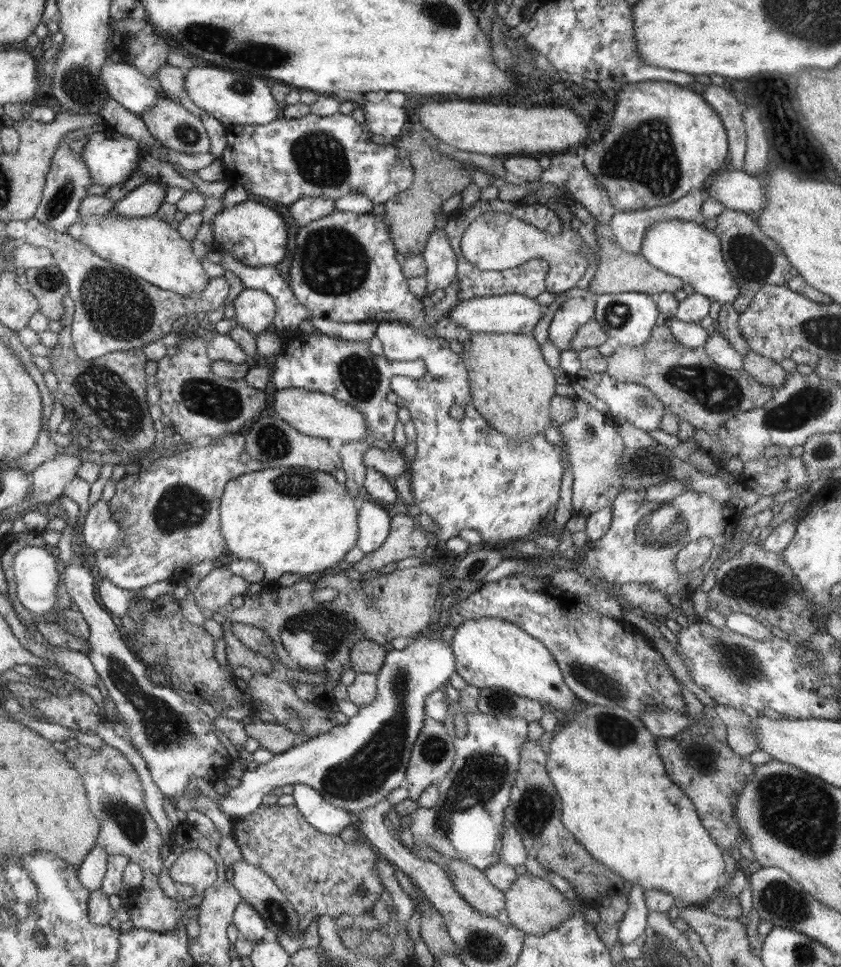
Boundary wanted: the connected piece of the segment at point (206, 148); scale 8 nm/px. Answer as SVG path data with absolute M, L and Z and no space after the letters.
M162 97L141 116L150 134L166 148L210 153L210 139L198 113L186 102Z

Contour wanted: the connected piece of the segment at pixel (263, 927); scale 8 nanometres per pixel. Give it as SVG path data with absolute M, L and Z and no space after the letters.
M242 901L238 904L233 914L233 922L238 928L240 937L255 944L271 935L264 917L247 902Z

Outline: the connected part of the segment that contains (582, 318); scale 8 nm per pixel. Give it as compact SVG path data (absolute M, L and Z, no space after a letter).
M589 287L587 289L589 293L585 298L567 299L550 322L547 338L561 352L571 348L571 340L578 328L594 320L598 294L589 290Z

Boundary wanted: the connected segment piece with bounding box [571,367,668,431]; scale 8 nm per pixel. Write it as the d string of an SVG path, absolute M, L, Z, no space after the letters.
M580 367L580 370L578 370L571 379L572 382L580 384L580 386L586 388L588 392L595 394L598 398L606 402L609 413L615 419L633 424L636 428L645 431L658 430L662 424L662 416L668 411L662 404L662 401L658 400L649 388L640 384L616 380L608 373L593 373L584 367Z

